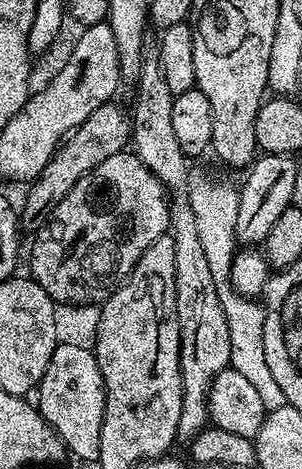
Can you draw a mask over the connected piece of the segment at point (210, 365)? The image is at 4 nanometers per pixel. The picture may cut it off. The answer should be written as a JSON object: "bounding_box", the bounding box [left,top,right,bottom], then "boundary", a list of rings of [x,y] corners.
{"bounding_box":[130,51,230,442],"boundary":[[[145,51],[144,65],[140,67],[140,78],[135,88],[136,113],[133,111],[130,116],[132,122],[130,144],[136,156],[150,170],[150,174],[154,174],[154,178],[158,178],[158,182],[162,182],[170,193],[170,235],[174,246],[174,302],[180,323],[180,373],[182,374],[182,418],[178,418],[176,435],[181,441],[190,442],[203,428],[209,427],[208,391],[217,374],[230,365],[230,326],[226,326],[226,310],[222,310],[222,302],[218,298],[218,290],[214,286],[206,254],[202,250],[202,242],[198,239],[194,210],[190,210],[188,201],[190,157],[182,150],[182,146],[178,146],[178,138],[174,134],[173,94],[170,86],[166,86],[164,69],[161,68],[159,55],[155,51]]]}

